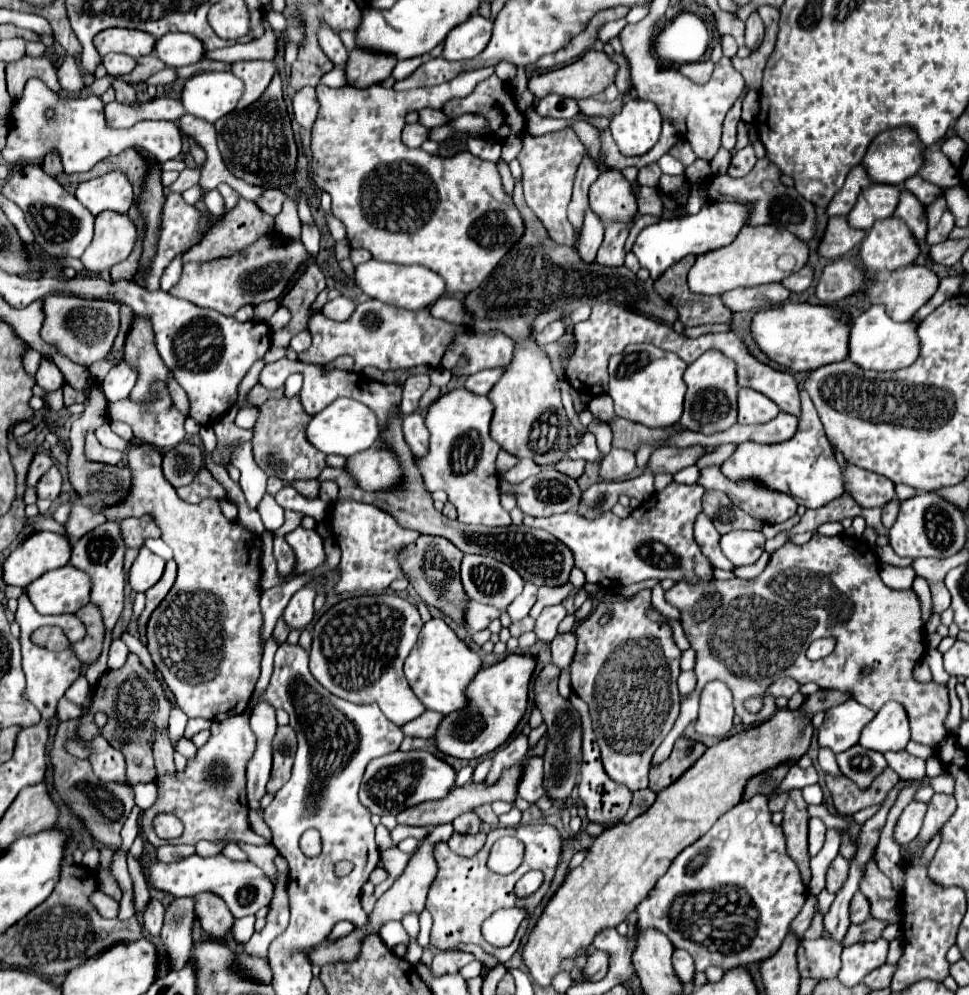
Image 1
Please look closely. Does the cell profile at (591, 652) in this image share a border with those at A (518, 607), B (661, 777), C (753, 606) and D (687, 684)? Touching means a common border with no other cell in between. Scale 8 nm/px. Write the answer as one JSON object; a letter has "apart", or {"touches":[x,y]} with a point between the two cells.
{"A":"apart","B":{"touches":[648,777]},"C":{"touches":[668,733]},"D":{"touches":[677,685]}}

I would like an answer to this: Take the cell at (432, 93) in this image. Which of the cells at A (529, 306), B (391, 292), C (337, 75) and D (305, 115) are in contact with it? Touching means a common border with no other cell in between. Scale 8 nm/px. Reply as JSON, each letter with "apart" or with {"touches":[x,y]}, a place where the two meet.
{"A":{"touches":[507,252]},"B":{"touches":[416,264]},"C":{"touches":[333,87]},"D":{"touches":[318,109]}}

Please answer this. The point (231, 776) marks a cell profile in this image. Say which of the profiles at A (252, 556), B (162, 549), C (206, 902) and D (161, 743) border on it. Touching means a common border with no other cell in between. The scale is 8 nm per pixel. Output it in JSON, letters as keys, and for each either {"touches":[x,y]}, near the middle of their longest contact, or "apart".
{"A":{"touches":[228,717]},"B":"apart","C":"apart","D":{"touches":[167,775]}}

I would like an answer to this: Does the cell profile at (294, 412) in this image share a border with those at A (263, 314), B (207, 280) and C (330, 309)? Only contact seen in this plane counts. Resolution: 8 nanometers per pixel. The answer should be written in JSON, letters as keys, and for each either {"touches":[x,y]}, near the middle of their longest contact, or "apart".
{"A":"apart","B":"apart","C":"apart"}

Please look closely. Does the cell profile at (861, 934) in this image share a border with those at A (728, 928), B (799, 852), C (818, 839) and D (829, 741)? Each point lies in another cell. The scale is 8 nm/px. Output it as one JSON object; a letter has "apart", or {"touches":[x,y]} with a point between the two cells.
{"A":"apart","B":"apart","C":"apart","D":"apart"}

